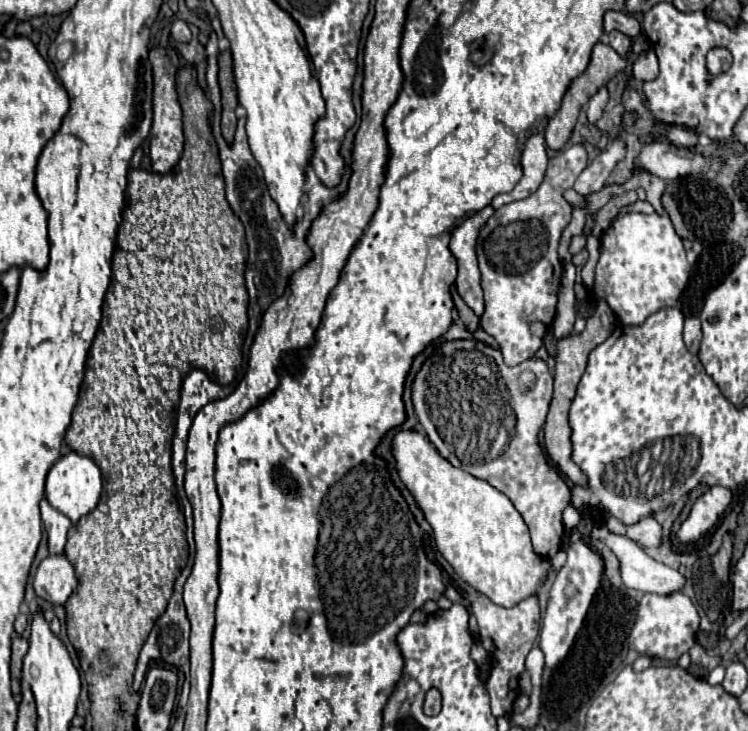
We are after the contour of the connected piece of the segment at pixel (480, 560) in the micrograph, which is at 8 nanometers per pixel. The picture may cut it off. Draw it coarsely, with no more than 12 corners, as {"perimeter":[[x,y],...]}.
{"perimeter":[[418,430],[392,456],[464,582],[506,608],[548,560],[502,492]]}

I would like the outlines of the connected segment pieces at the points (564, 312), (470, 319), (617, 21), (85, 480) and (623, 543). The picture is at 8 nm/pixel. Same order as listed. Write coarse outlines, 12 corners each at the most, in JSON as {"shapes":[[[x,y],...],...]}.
{"shapes":[[[564,264],[556,338],[572,334],[576,320],[574,278],[576,266]],[[452,286],[452,300],[460,322],[474,332],[478,316],[466,306]],[[608,10],[604,32],[618,30],[630,38],[640,32],[640,24],[626,12]],[[70,452],[48,472],[46,500],[76,524],[102,496],[100,468]],[[594,526],[620,562],[626,588],[678,592],[684,578],[636,542]]]}

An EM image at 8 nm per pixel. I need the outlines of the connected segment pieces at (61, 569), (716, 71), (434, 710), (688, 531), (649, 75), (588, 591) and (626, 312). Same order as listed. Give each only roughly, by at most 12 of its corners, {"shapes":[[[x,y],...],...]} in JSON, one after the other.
{"shapes":[[[48,556],[34,576],[38,598],[64,606],[76,586],[66,556]],[[712,48],[706,56],[708,74],[719,75],[732,66],[726,48]],[[430,690],[426,694],[424,712],[438,714],[440,712],[440,692]],[[710,488],[678,530],[682,544],[700,540],[732,502],[728,488]],[[646,50],[634,60],[632,76],[642,82],[658,76],[658,58]],[[580,540],[550,588],[546,666],[566,658],[600,588],[604,560]],[[666,214],[602,236],[594,296],[622,324],[678,304],[690,264]]]}

